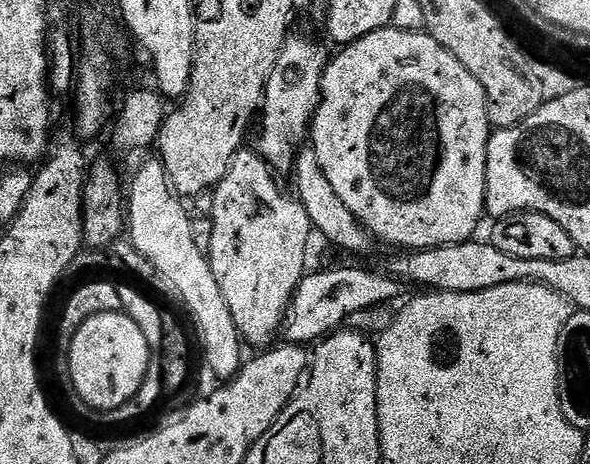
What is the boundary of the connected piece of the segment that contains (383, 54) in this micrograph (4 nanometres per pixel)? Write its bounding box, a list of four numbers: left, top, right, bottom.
[310,27,493,250]

